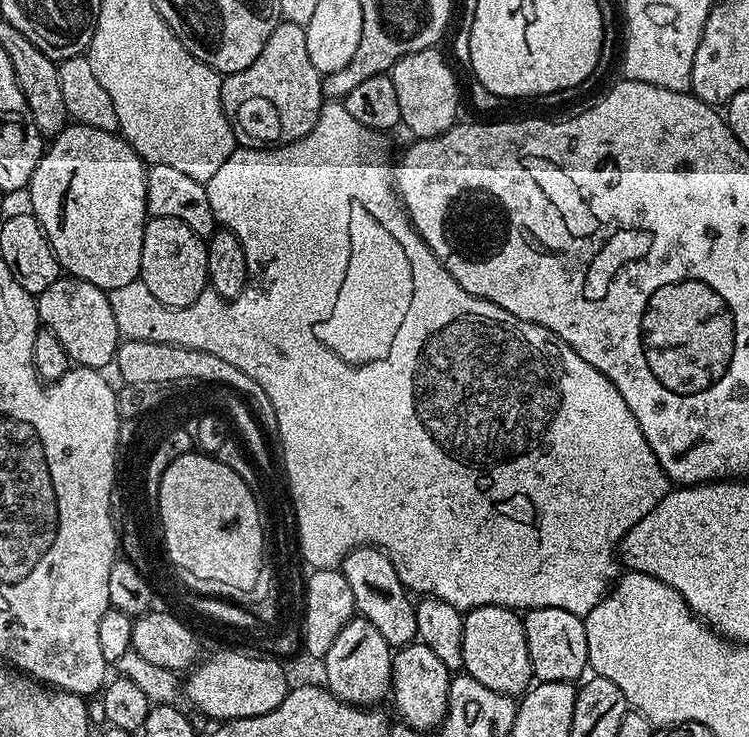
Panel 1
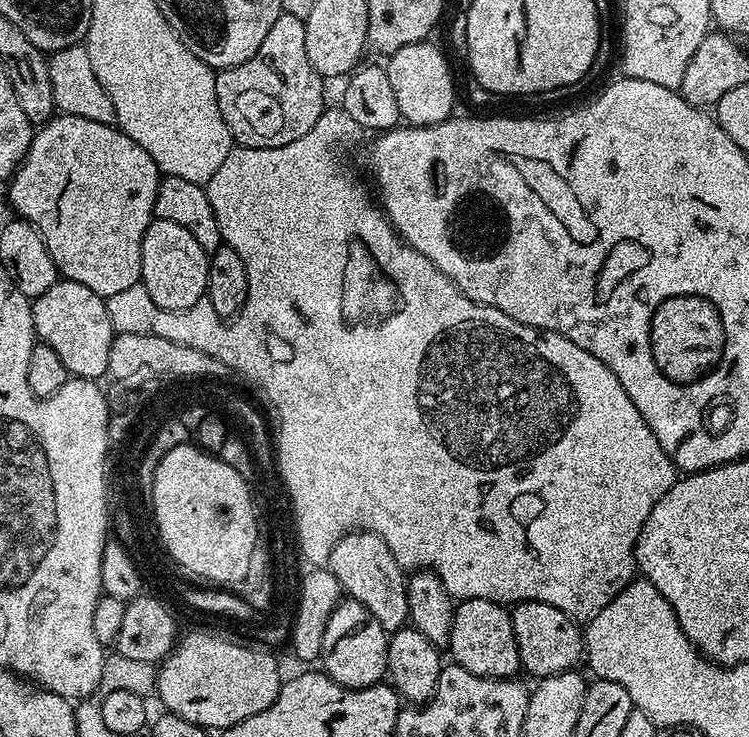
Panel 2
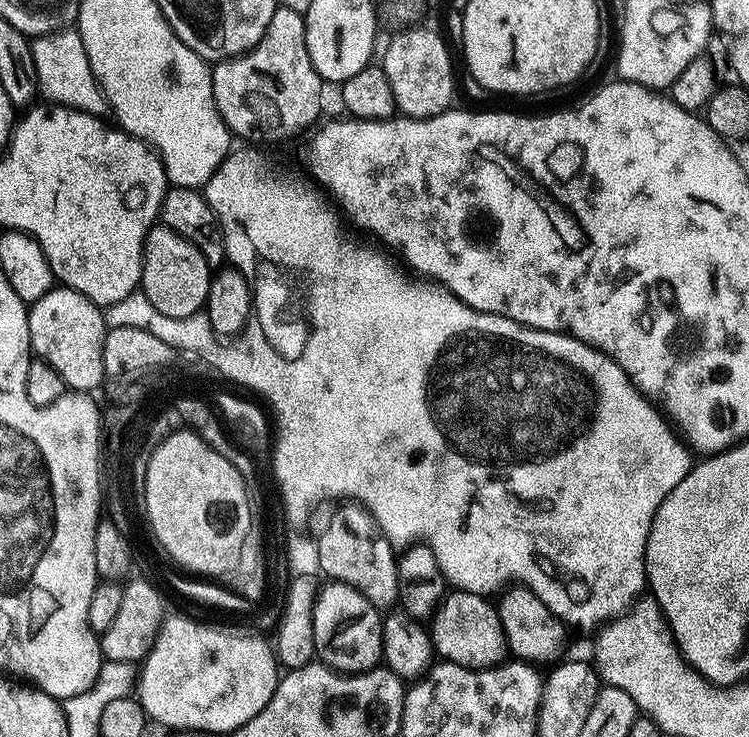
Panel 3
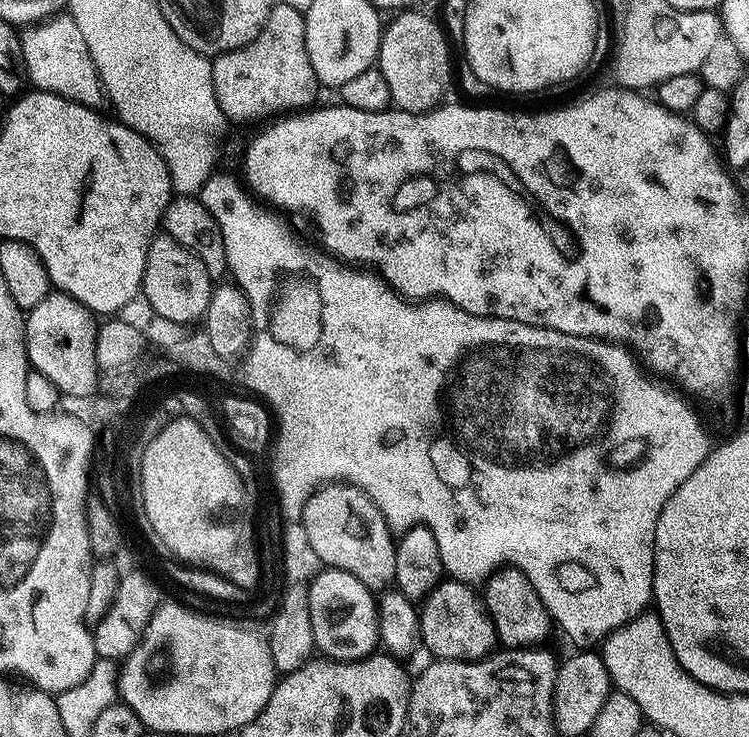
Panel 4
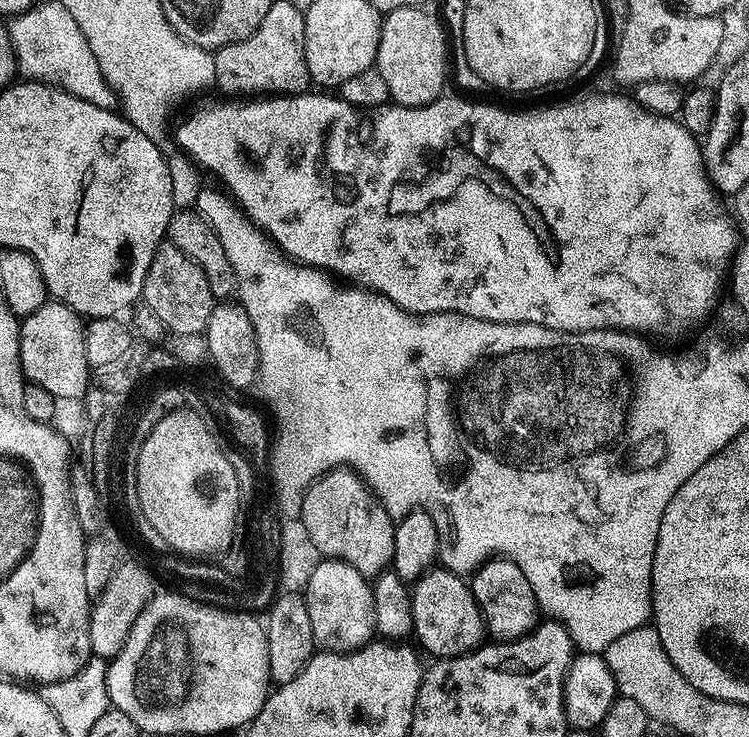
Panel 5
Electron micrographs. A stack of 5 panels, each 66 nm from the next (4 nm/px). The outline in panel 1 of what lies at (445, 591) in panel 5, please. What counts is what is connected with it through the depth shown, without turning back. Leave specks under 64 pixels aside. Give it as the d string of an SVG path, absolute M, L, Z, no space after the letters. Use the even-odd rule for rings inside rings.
M478 606L463 613L463 671L498 694L519 698L533 683L530 650L526 650L526 630L519 611L502 606Z

